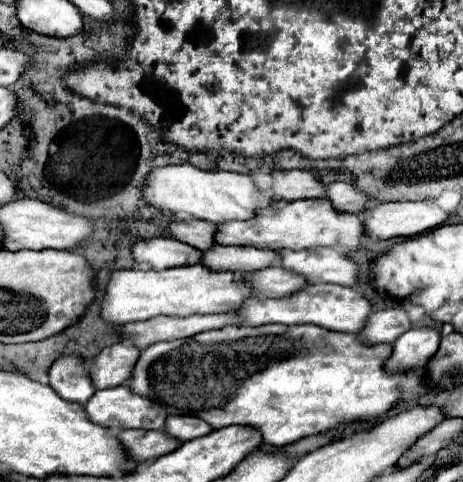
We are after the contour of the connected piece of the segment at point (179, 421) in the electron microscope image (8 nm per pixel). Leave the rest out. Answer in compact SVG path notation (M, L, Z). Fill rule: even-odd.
M169 415L165 421L165 431L173 437L177 437L179 441L191 441L197 437L203 437L207 433L211 433L213 429L209 427L209 423L205 423L203 419L197 417L189 417L189 415Z

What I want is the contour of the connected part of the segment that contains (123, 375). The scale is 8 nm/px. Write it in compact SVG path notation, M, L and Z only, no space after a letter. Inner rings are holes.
M115 343L111 347L105 347L91 365L91 379L95 389L109 389L129 383L137 355L139 349L131 347L131 343Z

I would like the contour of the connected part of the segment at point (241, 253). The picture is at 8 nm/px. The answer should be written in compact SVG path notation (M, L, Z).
M215 245L203 253L201 263L211 269L231 269L239 273L255 273L279 261L277 251L261 251L255 247L223 247Z

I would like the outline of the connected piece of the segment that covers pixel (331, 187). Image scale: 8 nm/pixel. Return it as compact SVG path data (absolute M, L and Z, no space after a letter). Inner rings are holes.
M329 183L325 197L337 211L349 211L359 215L369 207L369 195L351 183Z

